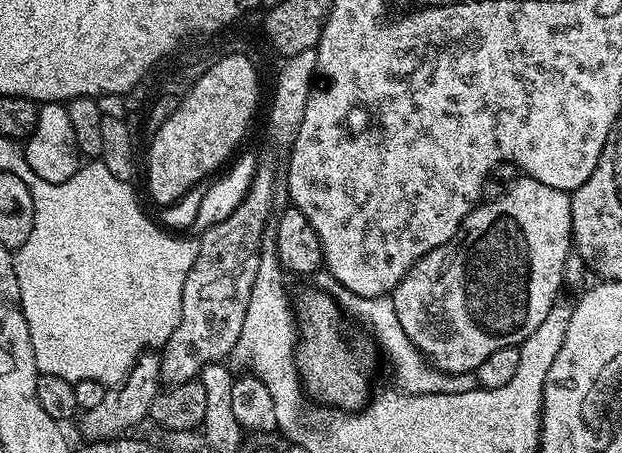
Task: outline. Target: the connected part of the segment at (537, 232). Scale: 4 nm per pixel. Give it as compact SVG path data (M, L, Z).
M526 175L520 176L520 181L515 181L500 197L495 197L491 202L480 203L472 209L470 215L456 228L453 239L433 252L427 253L409 270L401 279L395 292L390 294L391 302L395 308L395 316L401 323L401 328L414 341L423 356L430 359L443 373L465 373L470 374L476 365L485 363L489 355L493 355L495 349L509 347L513 343L520 343L526 340L527 335L541 323L547 315L554 302L560 300L559 281L561 285L561 271L566 270L569 265L567 261L567 249L569 253L569 193L565 189L550 189L545 183L535 181Z

